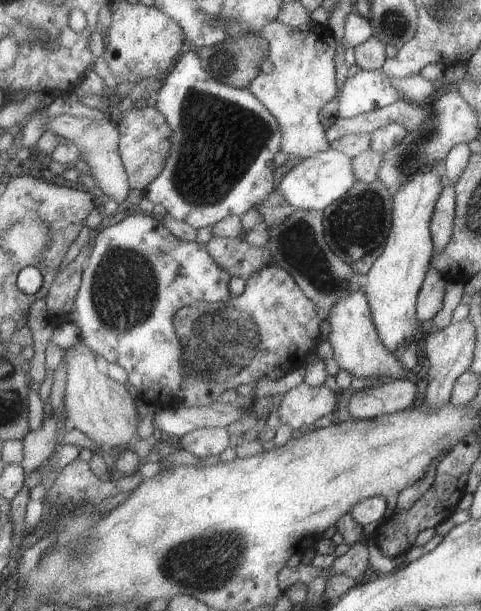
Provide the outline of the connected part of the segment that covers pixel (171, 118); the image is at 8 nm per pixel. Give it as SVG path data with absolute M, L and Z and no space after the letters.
M184 52L174 68L164 78L156 92L156 110L170 126L168 158L163 160L162 172L142 190L144 198L160 204L174 220L195 228L212 227L228 214L240 216L253 206L258 206L274 187L272 158L280 151L280 126L276 118L250 94L247 87L236 88L214 80L200 66L196 52Z

